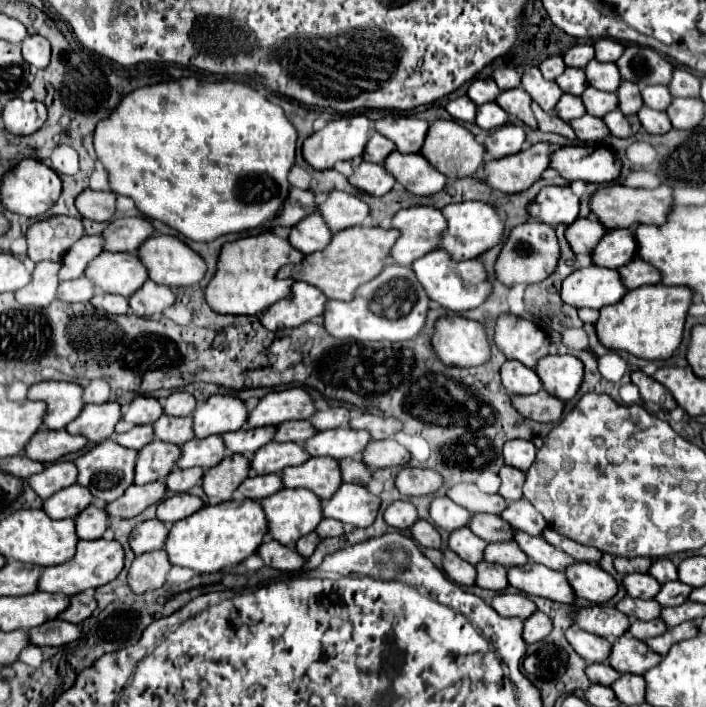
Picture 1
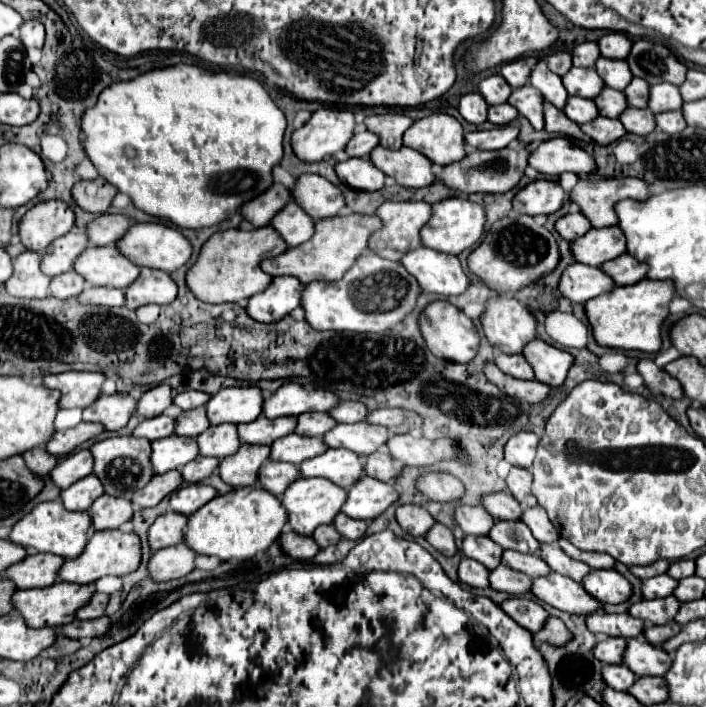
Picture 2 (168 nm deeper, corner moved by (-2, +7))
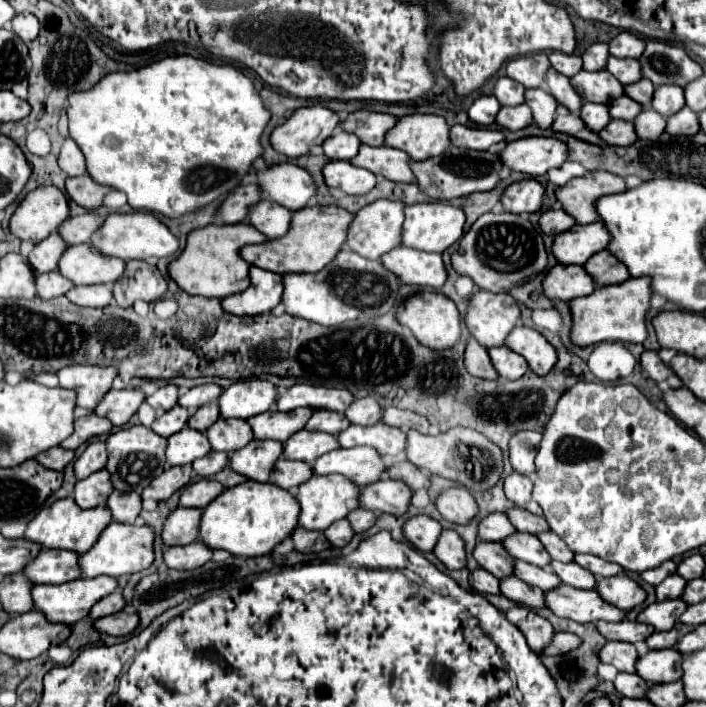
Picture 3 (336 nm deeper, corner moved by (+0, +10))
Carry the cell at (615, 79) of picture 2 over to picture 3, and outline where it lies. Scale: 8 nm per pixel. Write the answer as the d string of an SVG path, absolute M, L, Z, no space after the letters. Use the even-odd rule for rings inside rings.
M610 56L606 70L616 76L616 80L620 80L620 84L634 84L636 80L640 80L640 62L632 60L632 58L614 58Z

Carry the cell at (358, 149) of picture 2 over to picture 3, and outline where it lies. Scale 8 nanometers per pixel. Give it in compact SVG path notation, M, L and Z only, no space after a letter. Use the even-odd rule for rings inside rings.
M338 130L322 144L322 150L330 160L350 160L352 156L358 154L358 148L360 140L356 134L338 132Z

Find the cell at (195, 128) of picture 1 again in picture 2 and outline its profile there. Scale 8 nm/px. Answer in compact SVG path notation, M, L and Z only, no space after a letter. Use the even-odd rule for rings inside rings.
M174 65L166 69L154 69L144 75L138 75L132 81L120 81L102 91L98 97L98 103L90 109L86 109L82 117L82 131L86 133L86 153L90 161L96 165L100 177L104 177L108 183L118 187L120 193L126 193L132 197L132 203L154 217L162 217L172 221L174 225L182 229L202 229L222 223L230 213L238 211L246 201L256 199L258 195L266 193L272 187L272 169L278 165L284 157L284 131L286 131L286 117L278 109L278 105L270 99L266 88L258 80L246 74L231 74L225 71L213 73L208 69L196 67L196 65Z

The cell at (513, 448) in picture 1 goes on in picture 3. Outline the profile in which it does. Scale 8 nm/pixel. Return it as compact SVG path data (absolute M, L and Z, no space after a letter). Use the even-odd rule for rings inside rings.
M518 432L510 440L510 462L516 472L524 476L534 474L534 458L538 452L538 444L542 434L538 432Z

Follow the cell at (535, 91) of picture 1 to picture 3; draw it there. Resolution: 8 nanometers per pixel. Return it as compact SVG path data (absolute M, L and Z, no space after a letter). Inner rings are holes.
M554 68L548 70L546 74L546 88L550 90L550 94L558 100L558 104L566 106L572 114L578 114L582 108L582 98L576 94L576 90L570 84L570 78L562 76L560 72L556 72Z

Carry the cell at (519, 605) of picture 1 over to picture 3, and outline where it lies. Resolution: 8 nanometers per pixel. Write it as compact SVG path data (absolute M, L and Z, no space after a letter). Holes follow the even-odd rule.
M514 606L512 610L506 612L506 616L526 636L528 646L536 654L540 654L552 642L552 636L554 636L552 624L546 618L540 618L534 610L524 606Z

